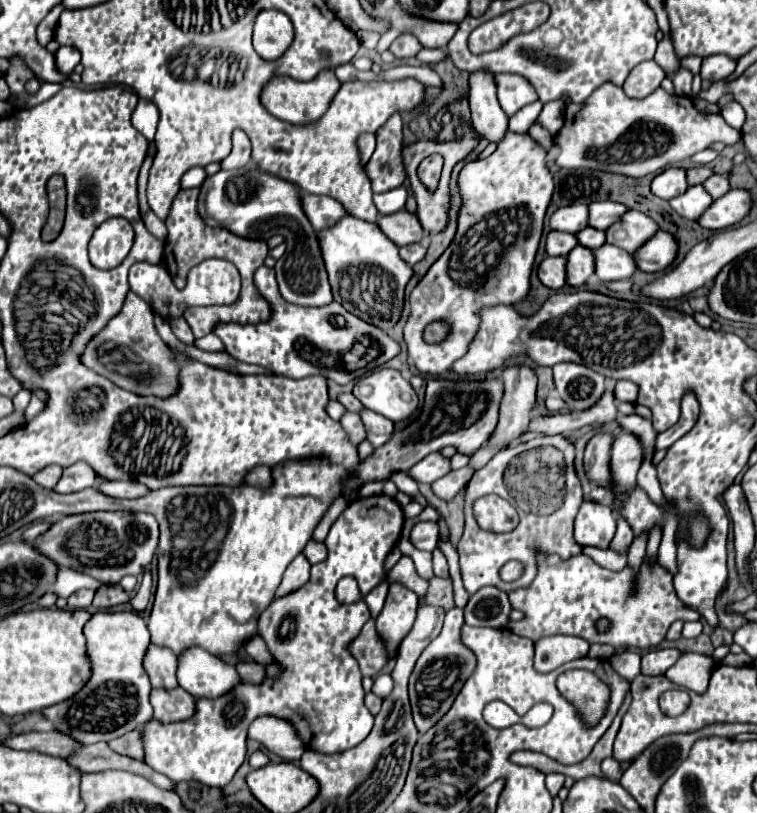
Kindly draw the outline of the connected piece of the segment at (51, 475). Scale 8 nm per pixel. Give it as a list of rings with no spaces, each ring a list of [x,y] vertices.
[[[48,466],[46,470],[40,470],[40,472],[34,476],[34,480],[36,480],[40,486],[44,486],[44,488],[54,488],[54,484],[60,480],[60,476],[62,476],[62,468],[60,468],[60,466]]]

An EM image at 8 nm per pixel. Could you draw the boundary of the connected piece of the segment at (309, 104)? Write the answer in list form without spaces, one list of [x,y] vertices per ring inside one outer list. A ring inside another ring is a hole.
[[[322,70],[316,78],[312,78],[308,82],[298,82],[292,78],[272,78],[266,84],[266,90],[262,92],[262,102],[278,118],[304,126],[304,124],[318,122],[324,116],[324,112],[328,110],[328,104],[330,104],[328,100],[334,98],[338,88],[340,88],[340,80],[334,76],[332,70]]]

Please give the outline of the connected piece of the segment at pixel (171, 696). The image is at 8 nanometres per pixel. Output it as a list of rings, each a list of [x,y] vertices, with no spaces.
[[[184,688],[178,690],[152,690],[150,702],[154,708],[154,718],[160,722],[180,722],[188,720],[196,712],[196,700]]]

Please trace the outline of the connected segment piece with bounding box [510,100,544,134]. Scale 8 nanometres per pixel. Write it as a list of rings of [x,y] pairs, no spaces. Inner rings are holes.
[[[536,100],[536,102],[532,102],[530,106],[524,106],[524,108],[518,110],[516,114],[512,114],[512,116],[510,116],[510,132],[514,132],[514,134],[526,134],[528,128],[530,128],[530,126],[534,124],[534,120],[538,118],[542,106],[544,106],[544,104],[542,104],[540,100]]]

